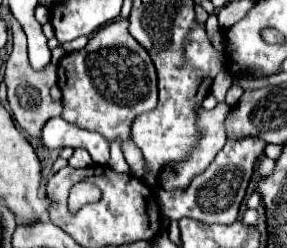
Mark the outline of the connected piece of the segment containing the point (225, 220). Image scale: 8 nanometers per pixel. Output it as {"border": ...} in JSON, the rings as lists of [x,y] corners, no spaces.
{"border":[[[243,137],[243,139],[227,139],[225,147],[217,153],[215,161],[199,175],[197,181],[189,185],[187,191],[157,191],[157,203],[167,219],[189,217],[201,223],[221,223],[231,225],[237,221],[241,201],[245,197],[247,185],[251,181],[255,163],[263,157],[267,143],[259,137]]]}

